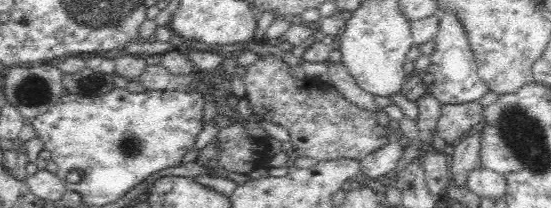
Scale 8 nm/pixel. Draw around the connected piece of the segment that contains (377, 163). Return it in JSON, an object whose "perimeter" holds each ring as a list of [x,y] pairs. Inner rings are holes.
{"perimeter":[[[392,132],[388,133],[389,143],[379,151],[369,154],[364,160],[360,161],[360,180],[380,180],[382,176],[386,176],[389,172],[394,171],[396,163],[402,158],[404,147],[402,140],[406,140],[403,136],[395,136]]]}

